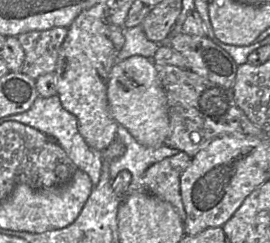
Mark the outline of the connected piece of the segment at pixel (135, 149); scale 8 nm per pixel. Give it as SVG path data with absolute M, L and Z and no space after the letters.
M122 125L118 126L117 139L124 145L124 153L109 165L111 185L121 171L128 171L132 175L133 186L139 188L143 174L151 165L180 152L164 145L160 147L141 145Z

